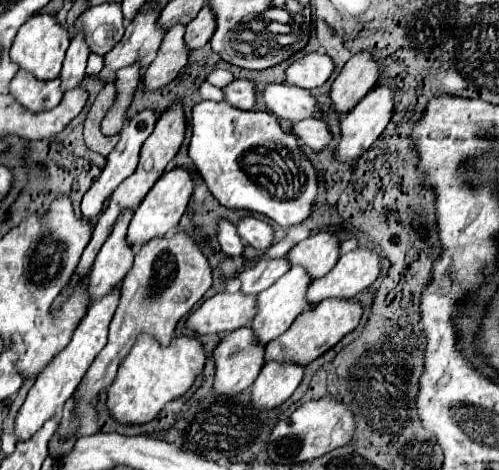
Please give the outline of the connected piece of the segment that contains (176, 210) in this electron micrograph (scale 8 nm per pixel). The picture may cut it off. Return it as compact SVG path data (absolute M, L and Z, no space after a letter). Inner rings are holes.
M172 167L170 171L166 171L150 189L150 193L144 197L144 201L140 203L140 207L134 211L134 217L130 221L128 227L128 245L144 245L154 237L162 237L166 233L170 233L172 227L178 225L188 201L192 195L192 179L190 173L184 167Z

